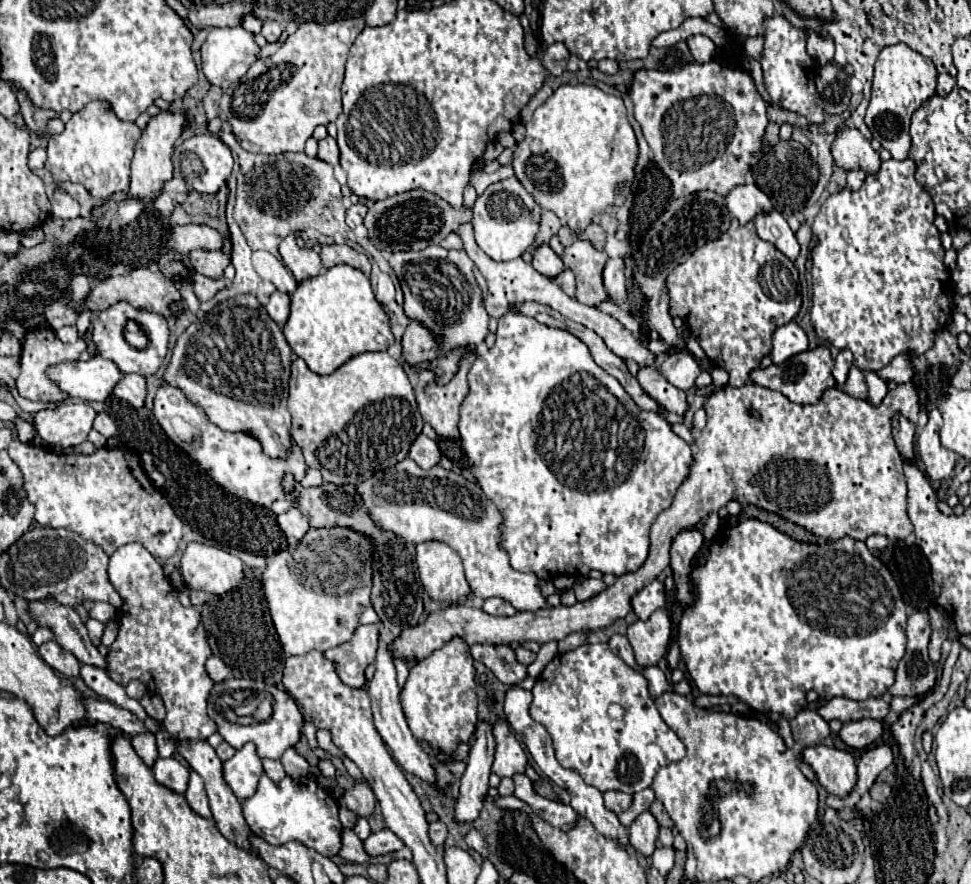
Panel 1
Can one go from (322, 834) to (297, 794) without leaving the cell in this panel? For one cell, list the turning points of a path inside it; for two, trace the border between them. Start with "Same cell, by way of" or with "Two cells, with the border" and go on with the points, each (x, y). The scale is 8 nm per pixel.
Same cell, by way of (309, 821)

